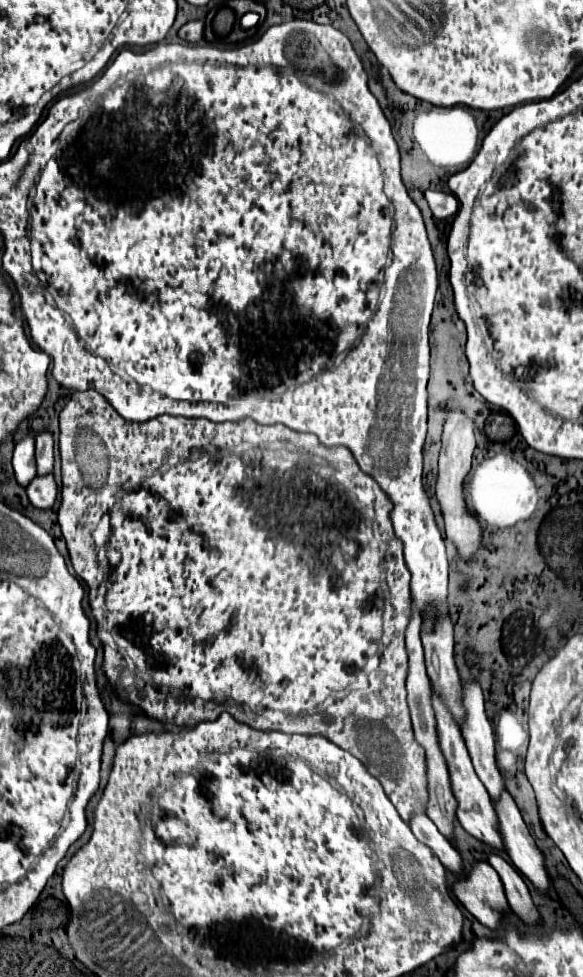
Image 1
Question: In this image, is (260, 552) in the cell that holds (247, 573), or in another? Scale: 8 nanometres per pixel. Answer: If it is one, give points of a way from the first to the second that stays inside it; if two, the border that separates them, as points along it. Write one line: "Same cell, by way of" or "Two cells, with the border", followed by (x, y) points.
Same cell, by way of (252, 563)

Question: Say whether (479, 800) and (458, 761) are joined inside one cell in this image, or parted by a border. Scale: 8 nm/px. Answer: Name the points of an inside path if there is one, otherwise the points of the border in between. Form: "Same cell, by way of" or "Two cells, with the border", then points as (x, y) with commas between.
Same cell, by way of (473, 780)

